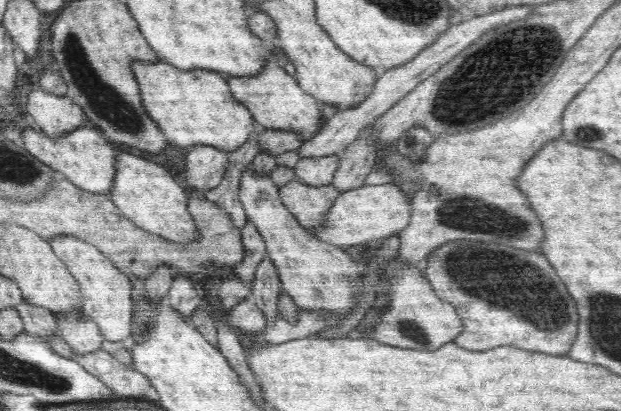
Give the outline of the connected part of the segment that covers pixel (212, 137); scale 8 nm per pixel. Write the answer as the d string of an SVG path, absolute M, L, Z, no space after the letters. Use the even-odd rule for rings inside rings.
M158 60L155 63L132 61L131 69L138 85L140 85L143 109L165 134L166 138L170 142L182 146L182 148L188 148L192 145L208 145L224 149L229 154L243 142L246 142L254 129L258 131L260 127L253 119L251 112L233 97L226 76L218 71L206 69L180 70L164 60Z

